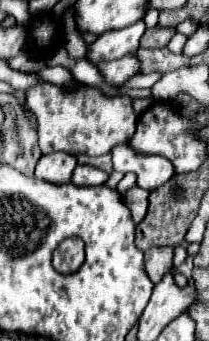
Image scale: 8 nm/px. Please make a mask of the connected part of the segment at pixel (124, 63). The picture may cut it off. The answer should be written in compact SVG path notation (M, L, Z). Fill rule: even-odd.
M135 54L123 56L123 58L119 58L119 60L99 62L99 64L95 64L95 66L97 66L97 70L101 72L101 76L105 78L105 82L111 84L111 86L115 86L115 88L123 86L129 78L137 76L137 74L139 74L139 68L141 68L141 64L139 64L139 60L137 60Z

